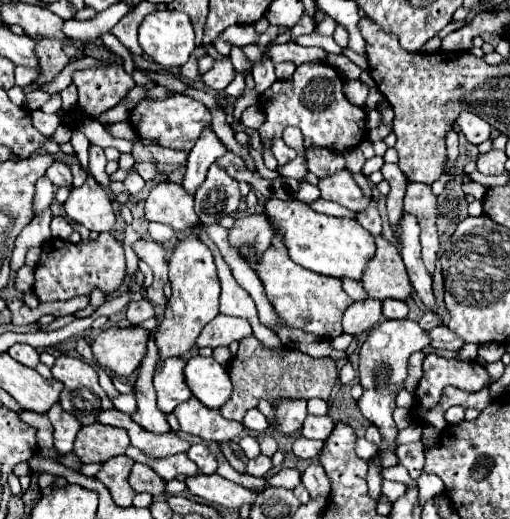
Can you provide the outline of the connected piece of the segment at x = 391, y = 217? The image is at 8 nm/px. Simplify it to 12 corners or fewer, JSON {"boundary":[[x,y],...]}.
{"boundary":[[384,163],[382,173],[390,183],[388,221],[398,241],[400,201],[406,177],[394,163]]}

